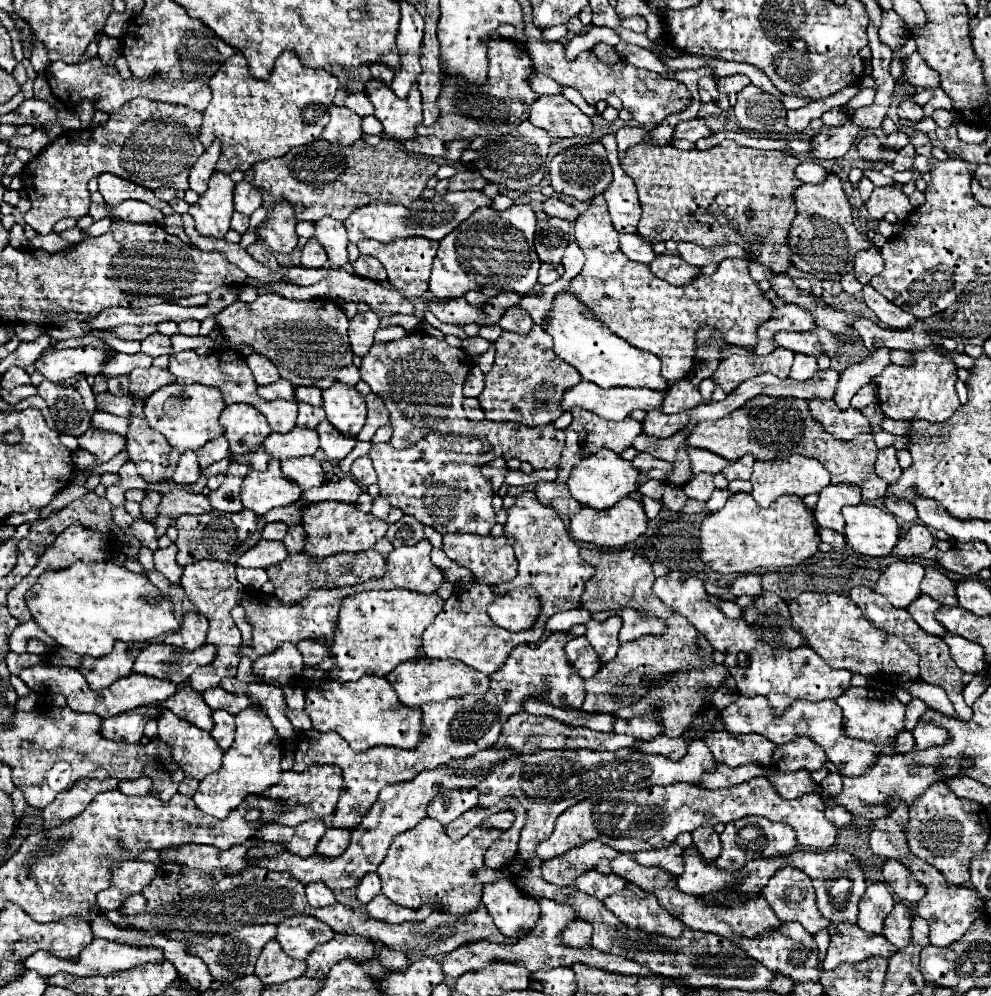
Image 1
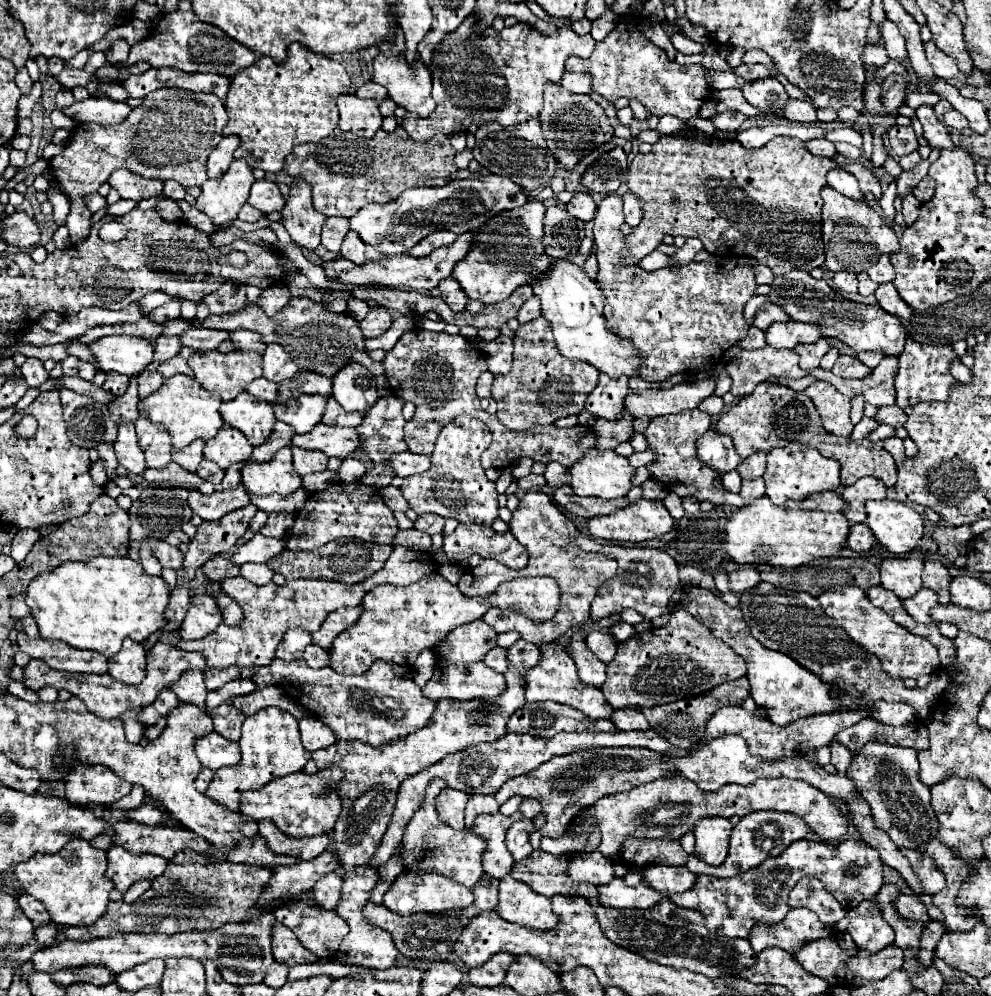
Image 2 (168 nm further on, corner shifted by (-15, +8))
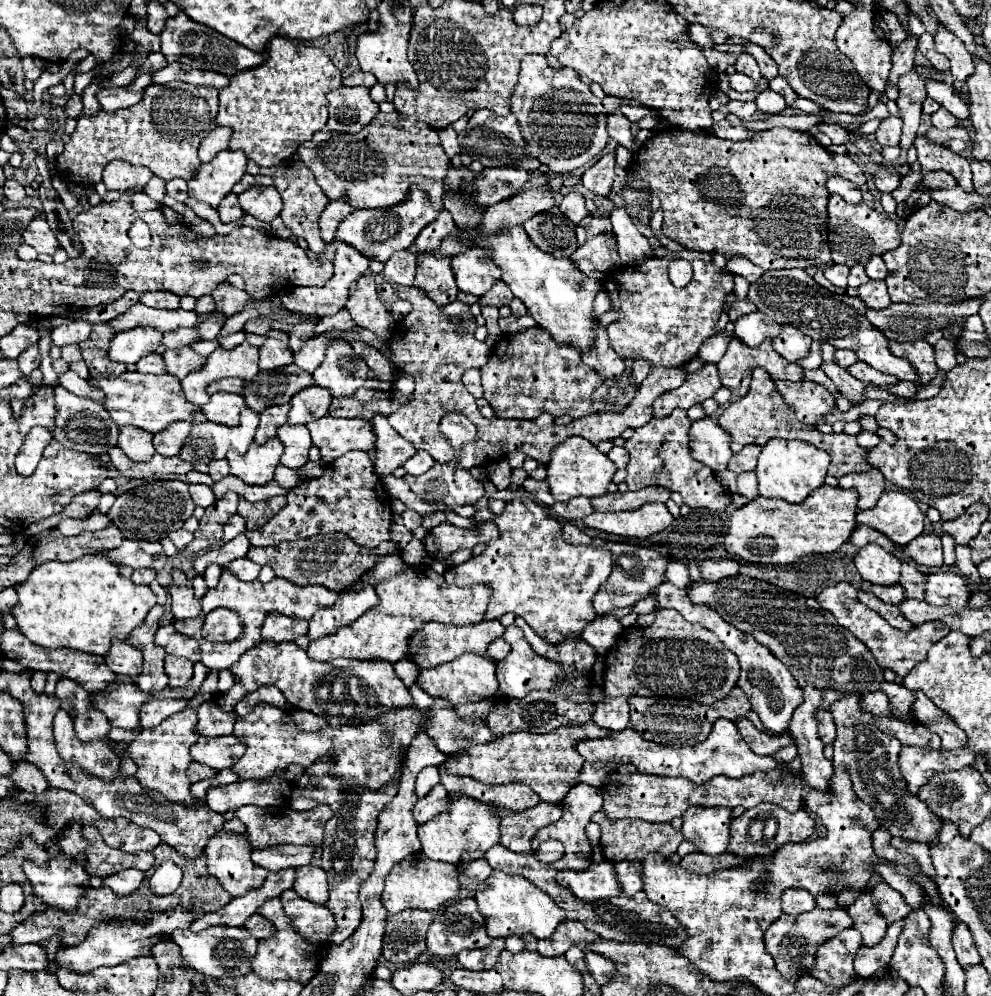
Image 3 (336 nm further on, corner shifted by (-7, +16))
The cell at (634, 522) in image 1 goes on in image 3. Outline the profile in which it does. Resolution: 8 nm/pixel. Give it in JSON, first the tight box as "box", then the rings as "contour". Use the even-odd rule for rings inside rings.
{"box":[584,504,674,538],"contour":[[[646,504],[644,508],[628,512],[608,512],[608,514],[592,512],[584,518],[584,524],[588,528],[626,538],[648,538],[656,532],[666,530],[672,520],[674,518],[668,512],[666,504]]]}

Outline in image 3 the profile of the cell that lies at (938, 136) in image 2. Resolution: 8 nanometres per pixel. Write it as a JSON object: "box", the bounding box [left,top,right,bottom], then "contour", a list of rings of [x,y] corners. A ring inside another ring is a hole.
{"box":[914,134,972,192],"contour":[[[924,134],[916,136],[914,148],[918,150],[918,162],[922,166],[922,172],[930,172],[930,170],[952,172],[952,176],[958,180],[958,184],[964,190],[968,192],[972,190],[972,170],[968,158],[952,152],[950,148],[924,140]]]}

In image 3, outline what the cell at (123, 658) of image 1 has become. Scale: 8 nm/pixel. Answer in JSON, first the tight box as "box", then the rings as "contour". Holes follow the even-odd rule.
{"box":[104,640,142,676],"contour":[[[112,640],[112,646],[104,656],[104,660],[114,674],[136,676],[142,672],[142,652],[128,646],[122,640]]]}

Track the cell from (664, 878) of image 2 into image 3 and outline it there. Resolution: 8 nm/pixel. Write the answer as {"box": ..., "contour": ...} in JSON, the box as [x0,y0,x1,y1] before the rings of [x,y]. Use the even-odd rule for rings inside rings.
{"box":[616,862,642,896],"contour":[[[620,862],[620,864],[616,864],[616,872],[618,872],[618,880],[622,884],[622,892],[626,896],[634,896],[636,892],[642,890],[642,872],[640,872],[638,864]]]}

